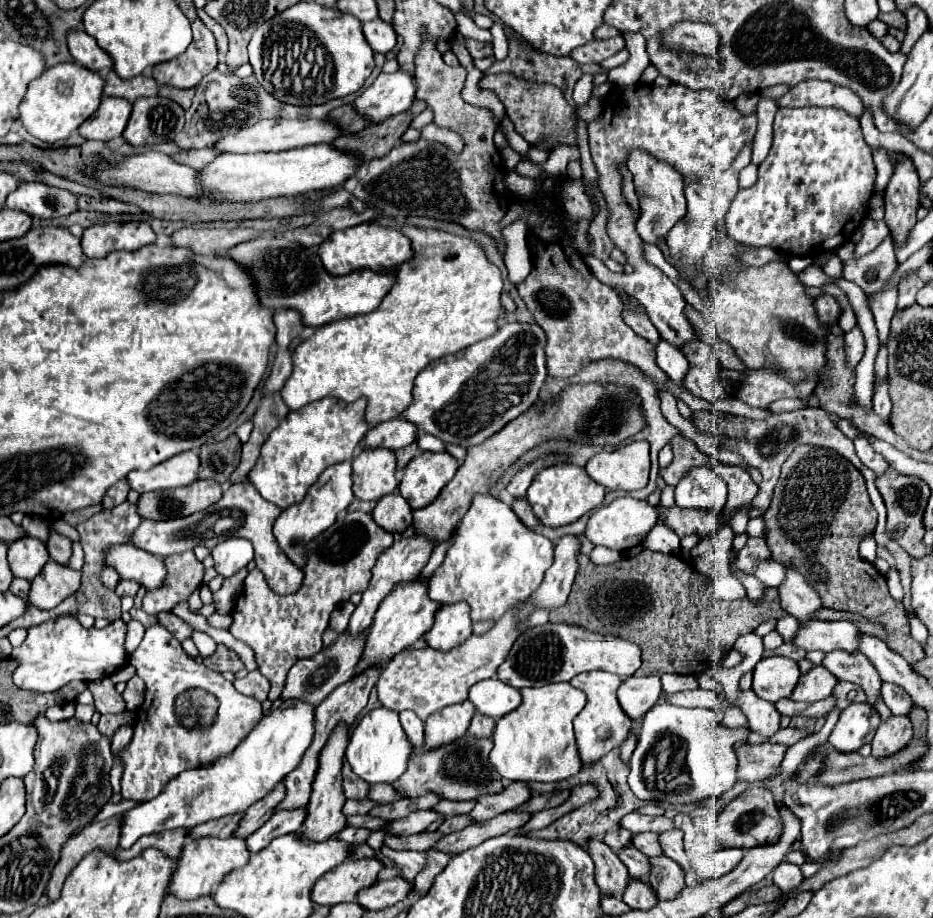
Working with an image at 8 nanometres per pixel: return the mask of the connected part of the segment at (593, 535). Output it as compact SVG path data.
M625 496L625 498L613 500L607 506L593 510L583 536L591 540L593 546L605 546L605 548L623 552L623 550L631 550L633 546L639 546L655 524L657 524L657 508L649 506L645 500L635 500Z

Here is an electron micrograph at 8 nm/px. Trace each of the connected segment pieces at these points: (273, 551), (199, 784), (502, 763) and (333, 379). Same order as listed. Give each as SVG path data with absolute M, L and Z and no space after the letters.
M245 482L245 484L237 484L237 486L231 486L229 490L225 490L223 498L203 512L195 512L191 516L177 518L177 520L165 520L165 522L143 520L137 526L137 530L131 534L129 542L135 548L141 548L145 552L151 552L157 556L171 556L177 552L193 550L199 544L203 544L211 550L213 546L225 542L231 536L241 536L241 538L251 540L251 544L255 548L257 568L265 574L271 590L277 594L293 594L293 592L297 592L297 588L303 582L303 572L281 552L281 548L275 542L271 528L273 528L273 522L279 516L279 512L281 510L275 504L269 504L267 500L263 500L257 494L257 490L249 482Z
M301 700L281 704L273 714L261 718L261 722L249 732L249 736L233 750L233 754L215 760L211 766L181 772L173 778L165 790L143 804L137 804L123 814L121 848L131 848L145 834L157 834L171 828L193 828L197 824L219 820L221 816L245 812L249 806L265 798L277 782L281 782L309 748L315 730L315 708Z
M569 682L545 684L539 688L523 688L523 704L497 720L493 732L493 750L489 760L495 770L513 782L561 782L575 776L583 762L573 736L573 718L585 706L585 694Z
M395 224L393 228L399 228L411 238L415 256L399 266L395 284L381 300L379 308L363 316L325 324L293 350L293 372L281 388L281 398L289 406L289 410L299 410L309 402L327 396L343 400L347 404L365 398L367 404L363 418L369 426L393 420L413 402L413 382L425 366L429 366L437 358L465 350L477 340L483 340L497 332L499 318L505 316L499 302L503 280L499 268L485 258L481 246L447 232L399 224Z

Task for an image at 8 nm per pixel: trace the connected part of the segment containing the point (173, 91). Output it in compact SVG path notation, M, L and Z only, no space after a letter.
M161 86L159 88L159 96L165 96L177 104L181 104L183 110L187 110L191 106L191 100L193 100L193 94L195 90L189 88L189 90L179 90L179 88L173 88L173 86Z

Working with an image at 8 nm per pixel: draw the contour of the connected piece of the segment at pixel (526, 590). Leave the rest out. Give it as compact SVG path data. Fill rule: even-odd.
M477 494L471 500L471 506L459 526L453 532L453 542L447 548L443 564L433 572L431 580L427 582L429 598L439 604L453 604L453 602L467 602L471 606L471 620L499 620L507 610L521 604L529 594L533 594L545 570L553 564L553 544L543 534L527 528L515 512L491 494Z

